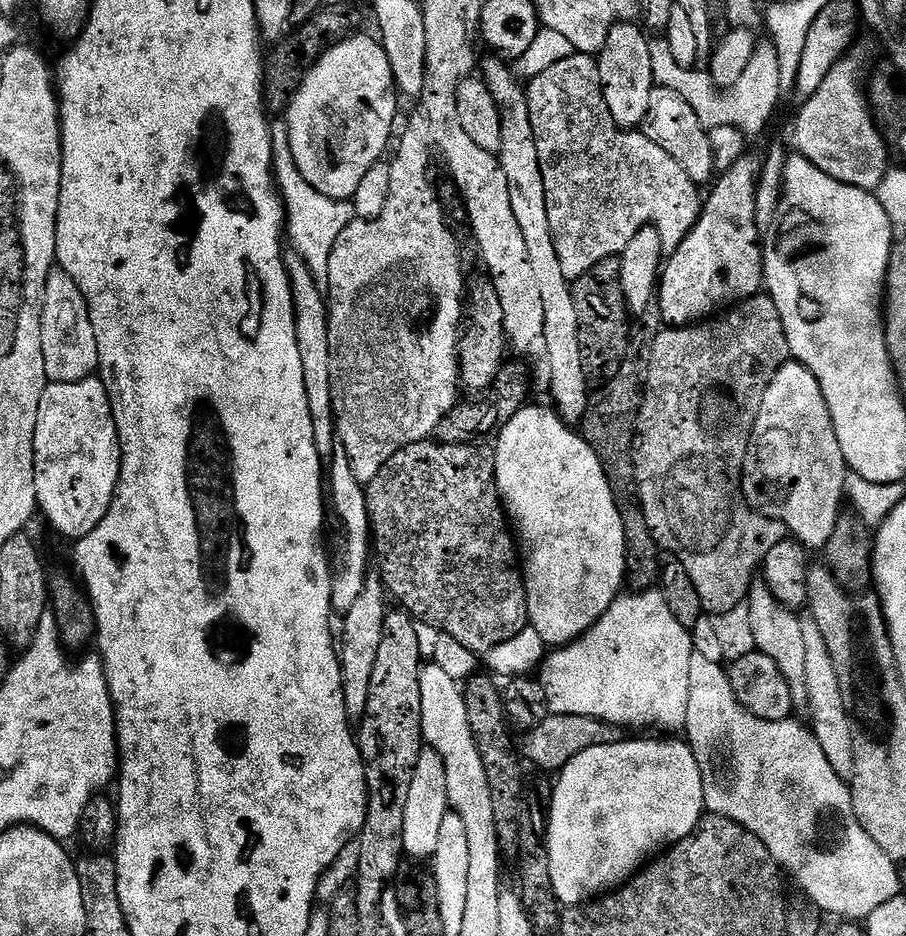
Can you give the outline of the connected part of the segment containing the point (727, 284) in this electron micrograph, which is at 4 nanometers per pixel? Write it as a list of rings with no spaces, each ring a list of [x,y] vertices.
[[[748,154],[725,171],[715,181],[713,192],[709,196],[707,193],[695,227],[682,246],[667,257],[658,280],[658,304],[660,300],[660,316],[665,325],[687,328],[707,321],[761,291],[764,253],[762,230],[756,224],[756,187],[761,167],[761,161]]]

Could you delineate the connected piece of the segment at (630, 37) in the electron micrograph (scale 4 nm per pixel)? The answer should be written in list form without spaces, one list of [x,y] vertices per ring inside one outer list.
[[[617,26],[608,35],[608,43],[599,53],[600,81],[606,98],[606,106],[621,130],[636,130],[643,125],[650,110],[654,95],[651,72],[651,52],[649,41],[644,41],[645,33],[636,26]]]

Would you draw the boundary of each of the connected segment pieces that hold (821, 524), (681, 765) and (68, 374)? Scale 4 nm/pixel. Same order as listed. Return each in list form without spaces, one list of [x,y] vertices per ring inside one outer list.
[[[789,362],[783,364],[768,383],[764,397],[760,400],[760,411],[752,424],[752,435],[748,437],[748,459],[744,462],[744,498],[748,507],[760,510],[765,504],[769,508],[767,519],[785,524],[791,535],[809,550],[822,550],[834,534],[834,526],[842,514],[840,503],[846,500],[846,465],[842,446],[838,446],[838,434],[826,406],[826,398],[818,380],[806,366]]]
[[[621,739],[619,742],[594,746],[590,750],[584,750],[582,754],[578,754],[568,765],[560,769],[558,775],[555,777],[554,787],[550,793],[552,808],[550,807],[550,811],[548,812],[548,848],[550,876],[553,878],[552,895],[557,901],[560,899],[564,903],[564,906],[586,904],[589,900],[599,897],[605,890],[615,890],[627,884],[637,872],[641,871],[642,865],[649,857],[659,853],[661,850],[667,849],[673,844],[677,844],[679,840],[685,840],[700,825],[701,819],[706,812],[704,807],[706,779],[704,780],[703,774],[700,773],[701,761],[698,759],[696,753],[693,752],[692,745],[683,739],[656,739],[660,740],[622,741],[623,739]]]
[[[59,270],[53,271],[46,282],[42,310],[42,358],[46,362],[49,381],[56,386],[82,384],[100,367],[94,326],[88,317],[88,303],[75,282]]]

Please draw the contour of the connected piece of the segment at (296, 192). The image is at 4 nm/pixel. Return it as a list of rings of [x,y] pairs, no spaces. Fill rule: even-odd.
[[[277,155],[274,160],[274,183],[280,193],[286,217],[286,236],[292,239],[291,251],[300,256],[313,280],[324,282],[328,279],[328,263],[330,254],[341,234],[350,227],[354,220],[354,212],[347,203],[331,200],[318,194],[304,178],[302,178],[291,155]]]

